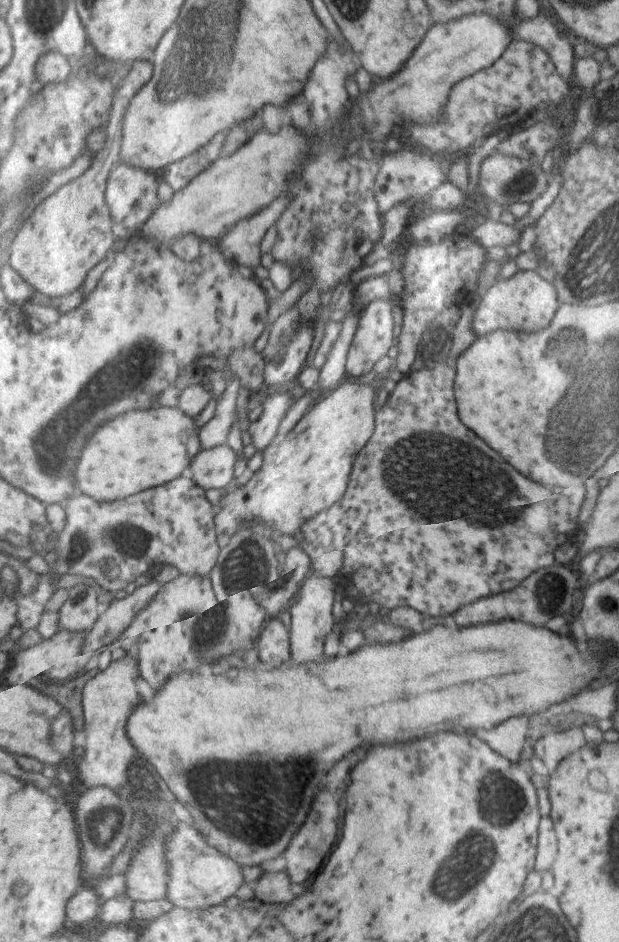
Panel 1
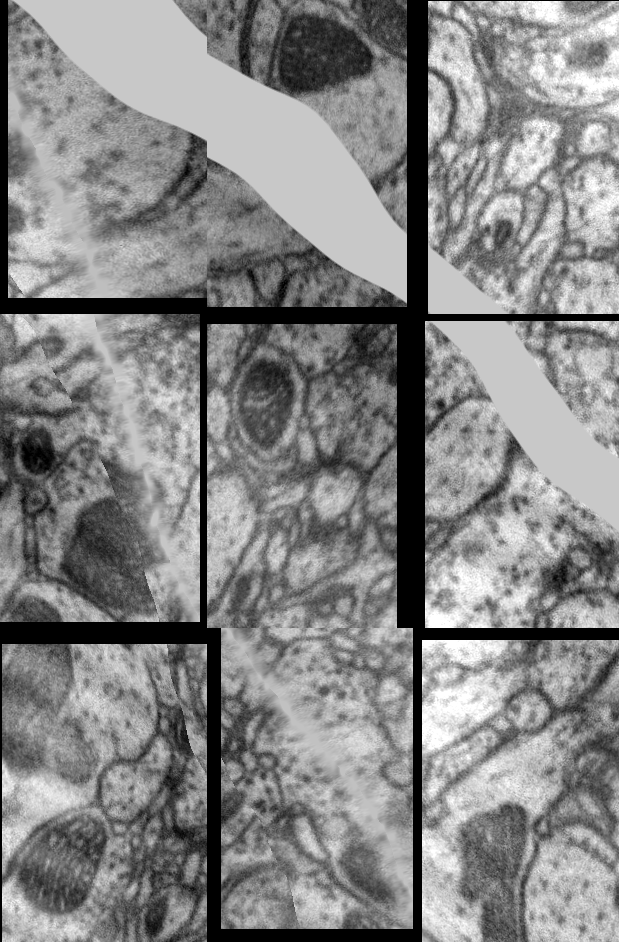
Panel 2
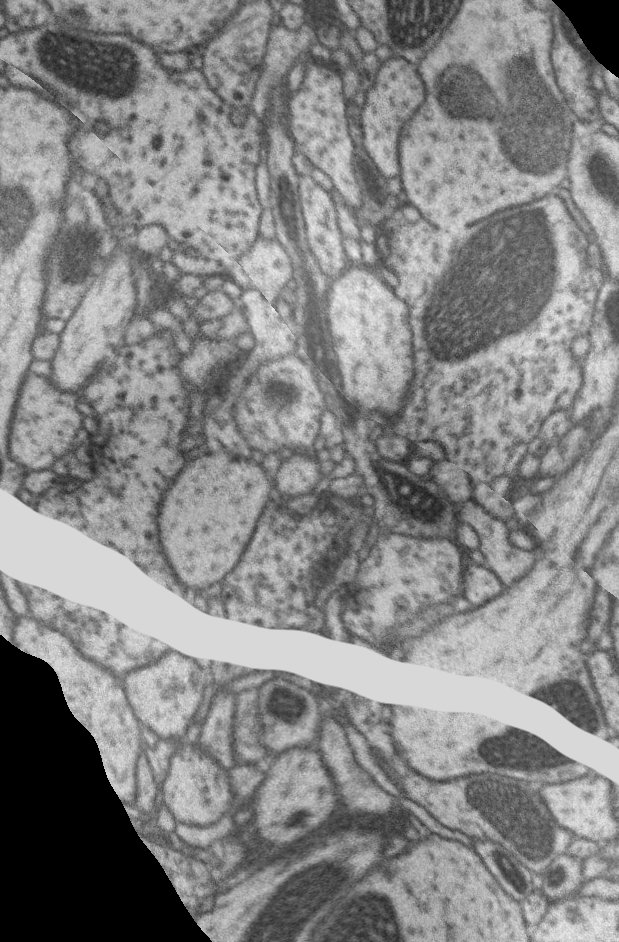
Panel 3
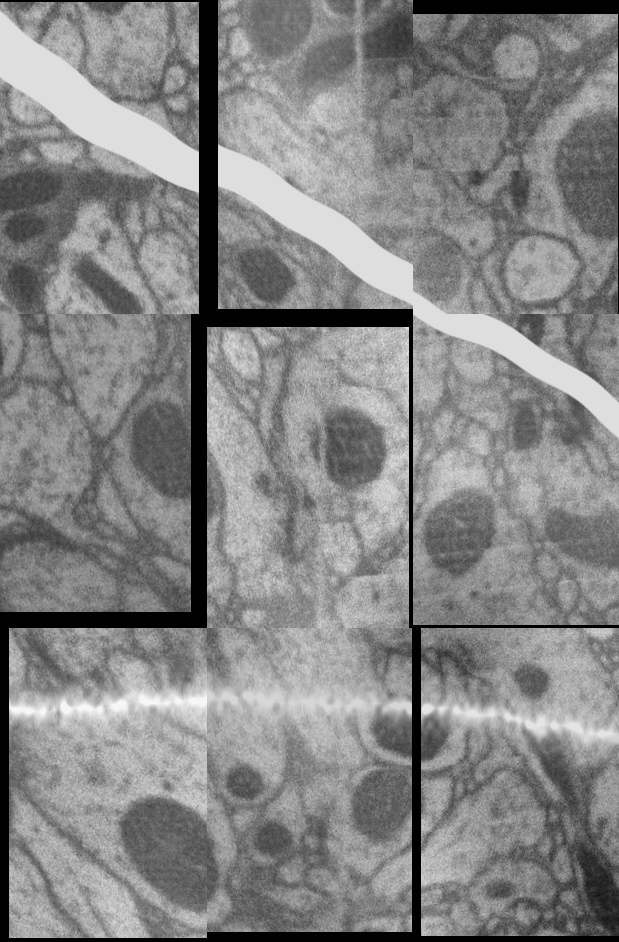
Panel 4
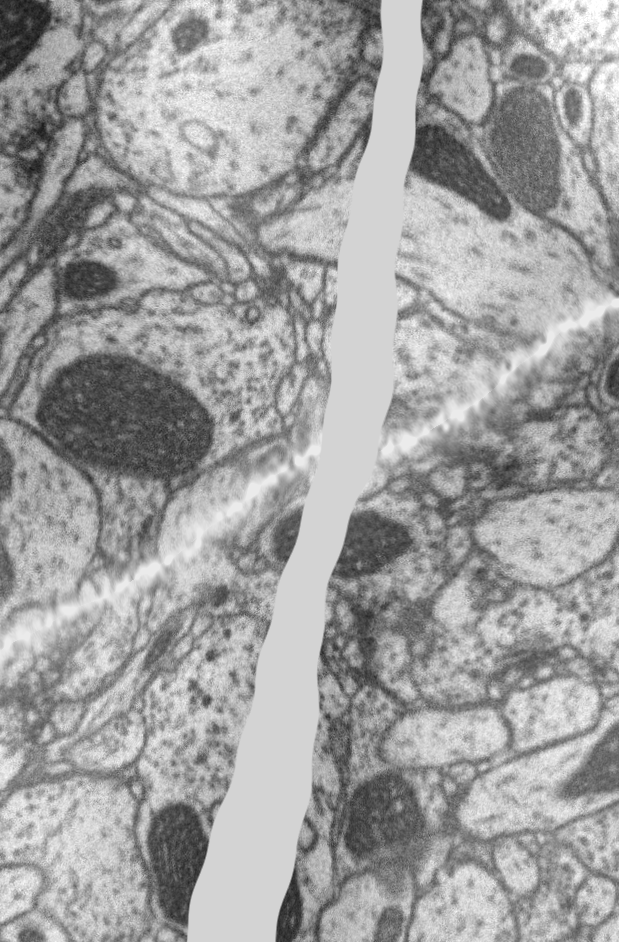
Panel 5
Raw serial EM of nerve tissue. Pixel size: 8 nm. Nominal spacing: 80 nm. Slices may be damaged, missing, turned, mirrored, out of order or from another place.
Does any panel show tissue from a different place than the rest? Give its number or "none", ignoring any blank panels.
4

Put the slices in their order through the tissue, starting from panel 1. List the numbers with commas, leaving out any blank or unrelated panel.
1, 2, 3, 5

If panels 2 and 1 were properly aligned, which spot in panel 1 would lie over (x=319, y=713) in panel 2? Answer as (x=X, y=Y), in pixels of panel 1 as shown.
(x=313, y=221)

